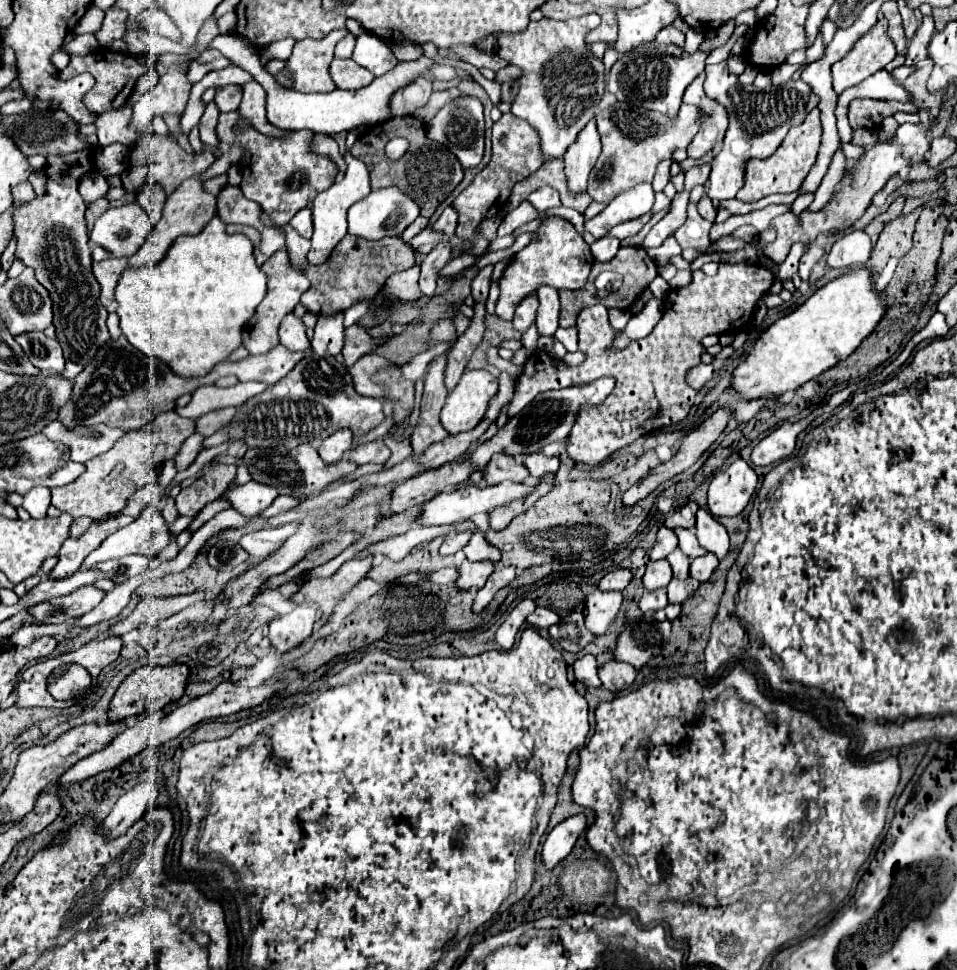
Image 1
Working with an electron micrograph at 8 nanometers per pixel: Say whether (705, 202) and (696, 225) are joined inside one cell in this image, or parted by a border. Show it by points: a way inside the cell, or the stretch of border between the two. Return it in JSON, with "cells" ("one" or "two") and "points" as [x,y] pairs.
{"cells":"two","points":[[698,204],[699,213],[706,220],[709,220],[713,223]]}

